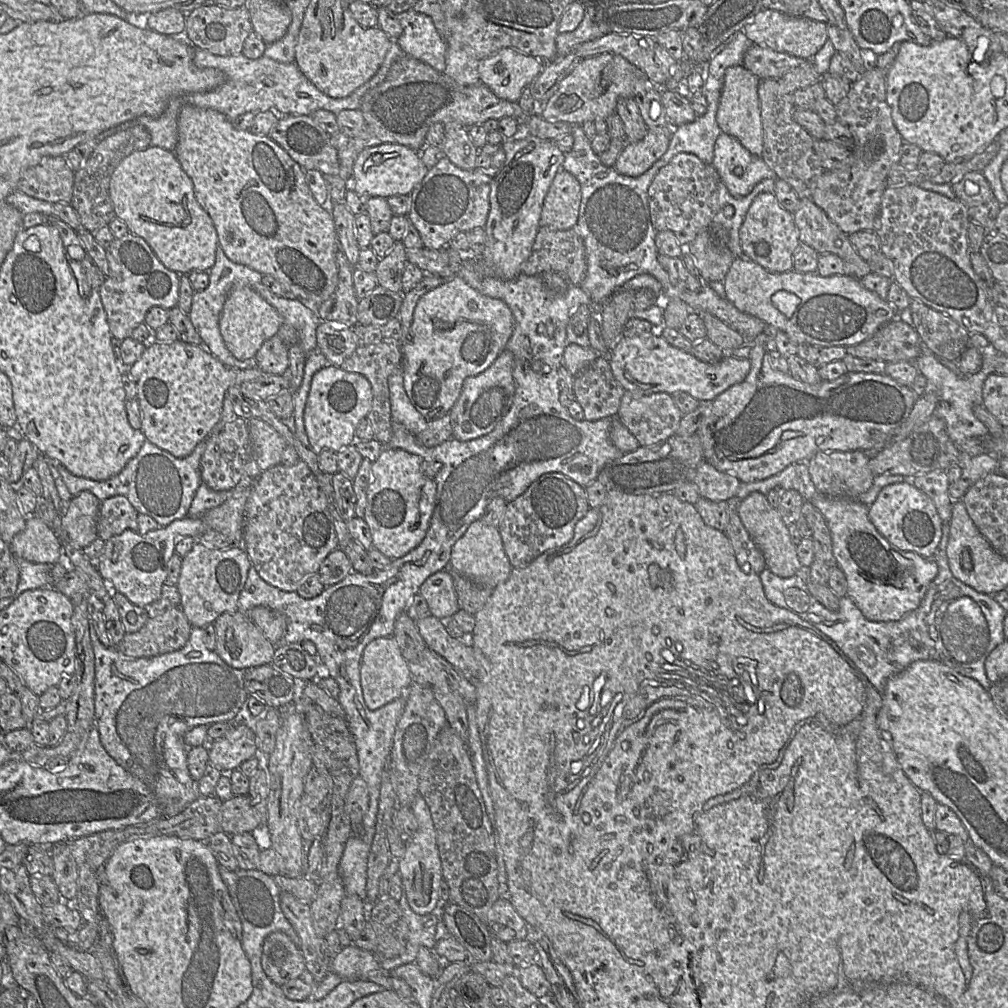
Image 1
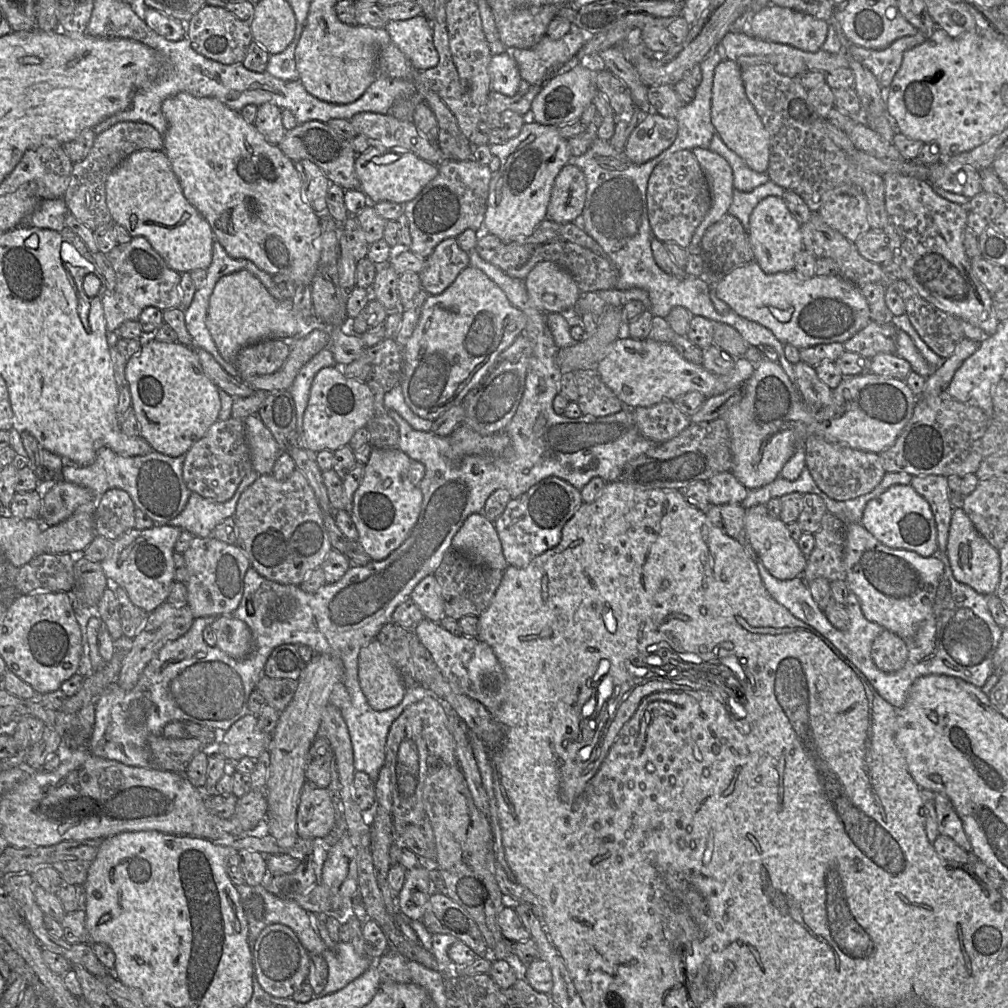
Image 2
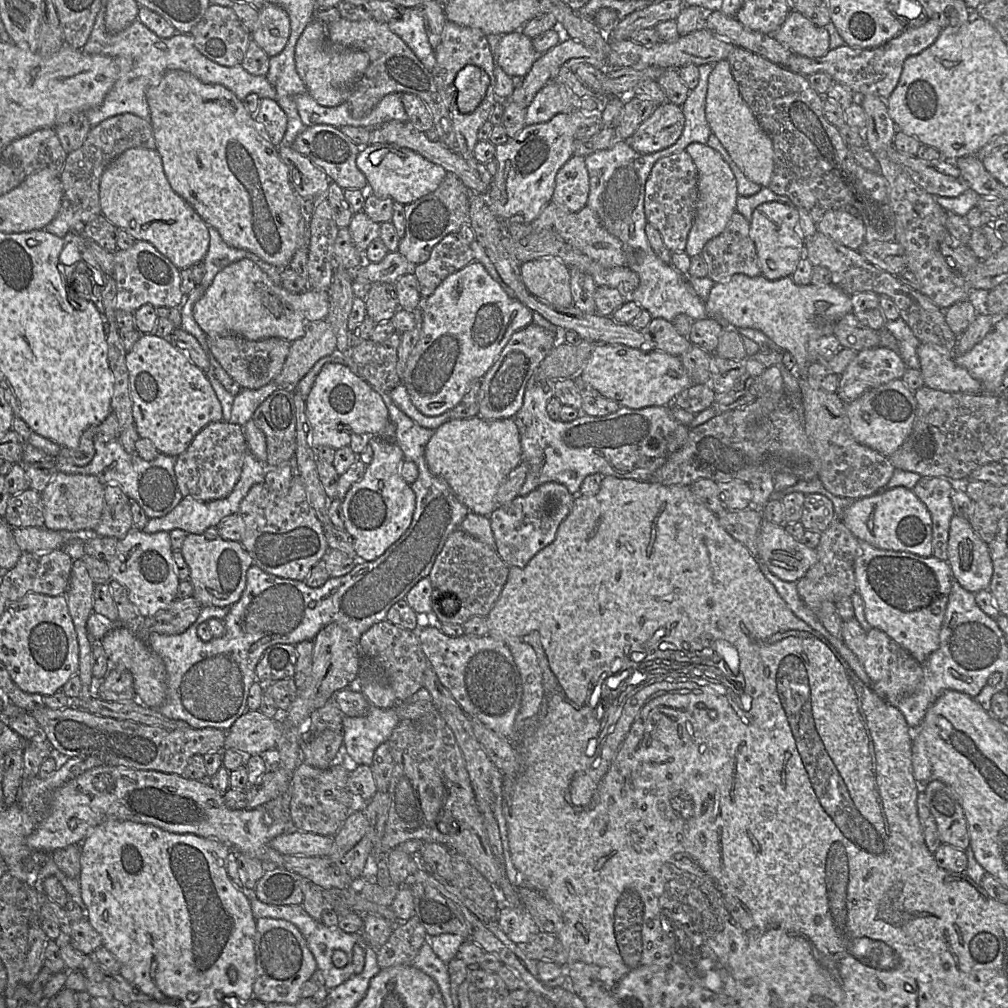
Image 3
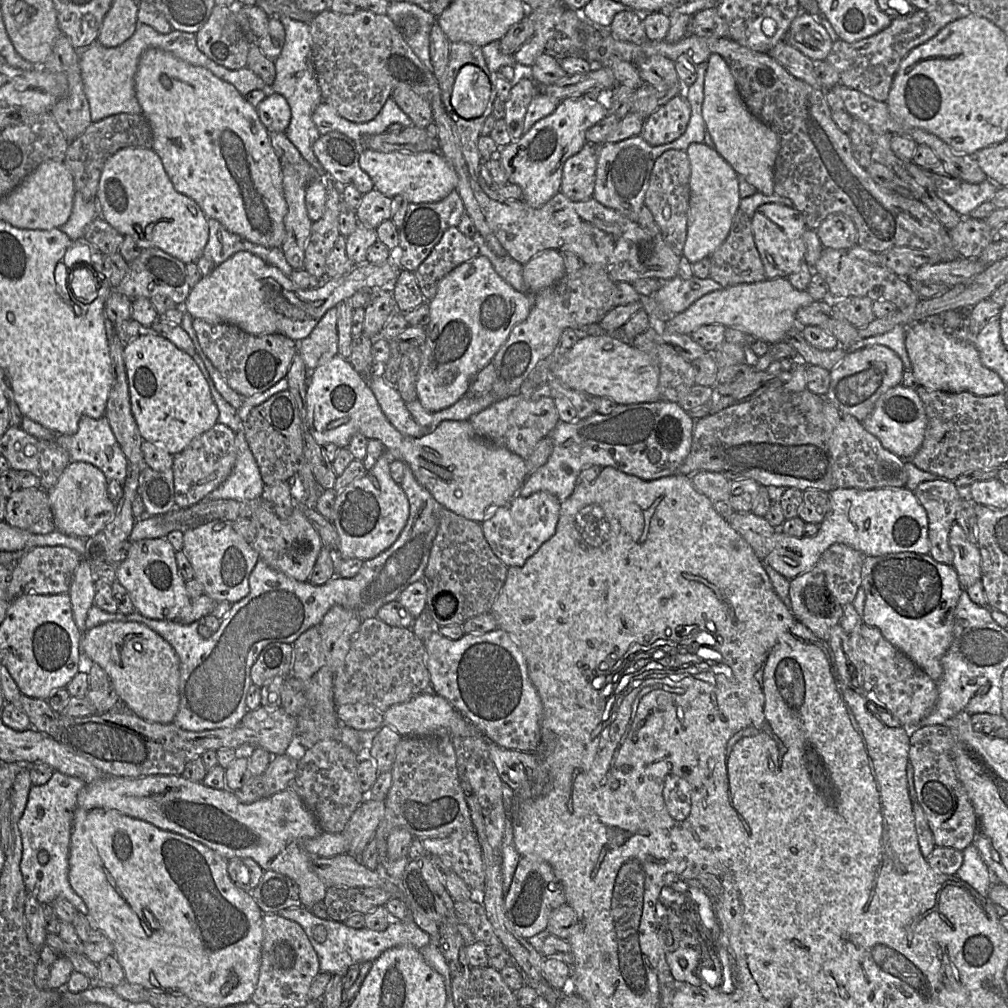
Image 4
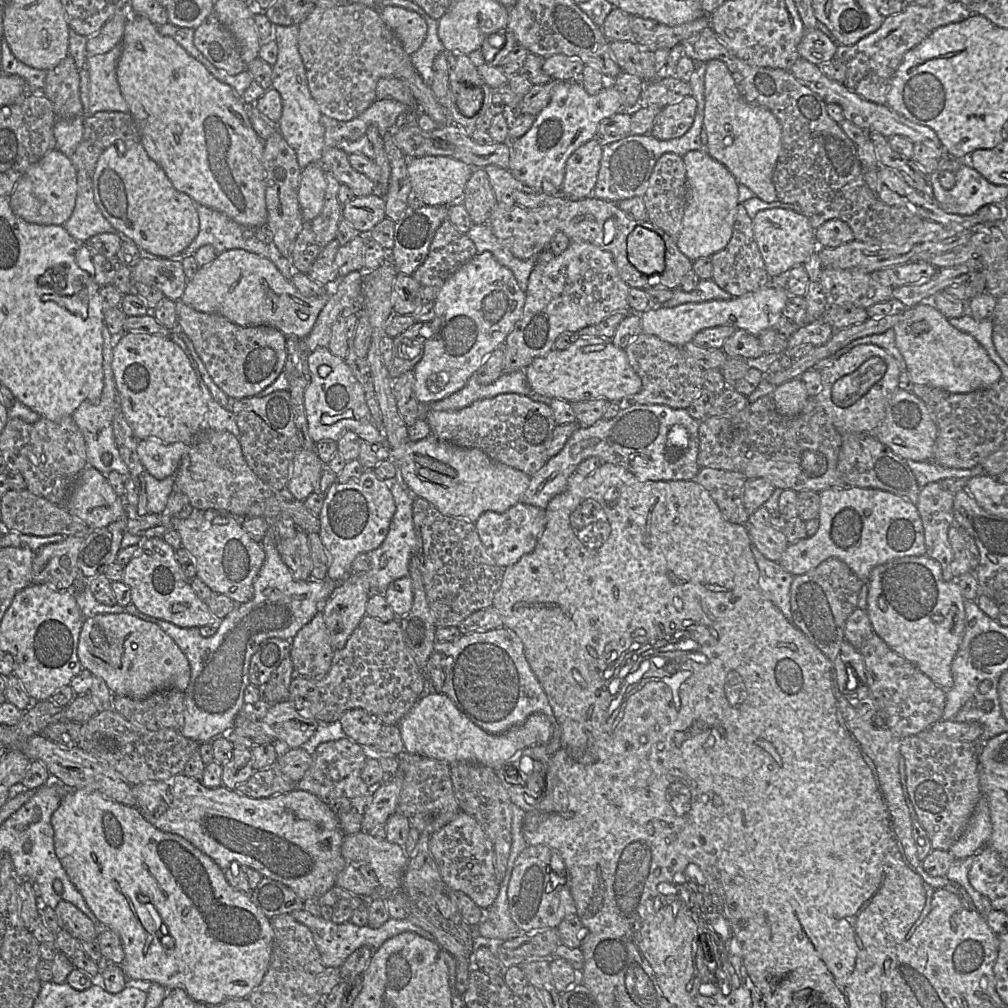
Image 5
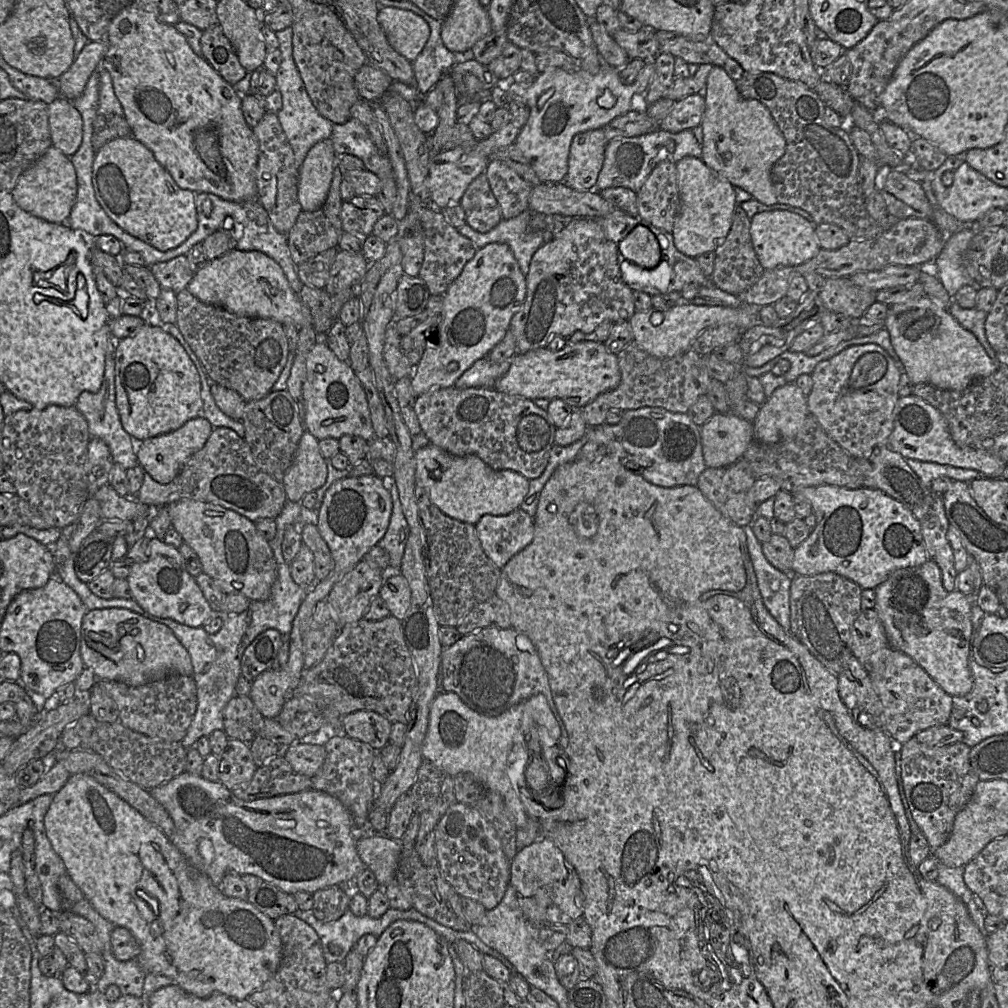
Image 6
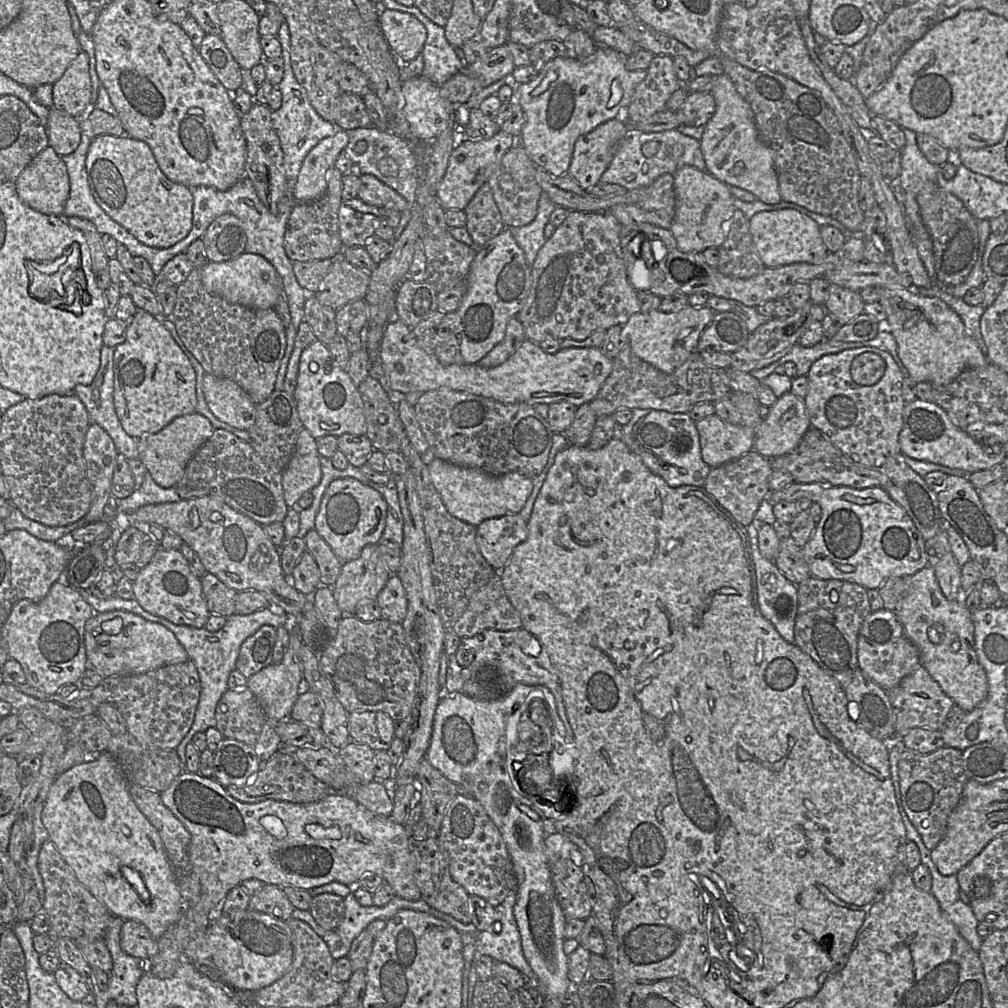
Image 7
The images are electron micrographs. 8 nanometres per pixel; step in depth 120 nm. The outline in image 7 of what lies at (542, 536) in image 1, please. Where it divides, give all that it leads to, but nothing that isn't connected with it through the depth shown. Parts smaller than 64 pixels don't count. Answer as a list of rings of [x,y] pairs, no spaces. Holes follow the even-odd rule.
[[[519,513],[489,518],[476,526],[477,546],[497,572],[508,563],[514,548],[527,538],[527,522]]]

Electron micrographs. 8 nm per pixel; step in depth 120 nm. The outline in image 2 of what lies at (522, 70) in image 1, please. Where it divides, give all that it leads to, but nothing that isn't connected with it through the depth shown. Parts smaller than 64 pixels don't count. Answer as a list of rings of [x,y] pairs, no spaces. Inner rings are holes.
[[[509,50],[491,57],[488,72],[492,90],[506,96],[514,96],[518,93],[522,78]]]

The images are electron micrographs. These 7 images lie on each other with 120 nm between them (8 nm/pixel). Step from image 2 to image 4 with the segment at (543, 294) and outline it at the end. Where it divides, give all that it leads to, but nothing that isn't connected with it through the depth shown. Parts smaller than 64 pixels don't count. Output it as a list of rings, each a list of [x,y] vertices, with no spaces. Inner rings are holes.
[[[547,249],[523,265],[523,280],[531,294],[550,288],[565,276],[563,257],[559,250]]]

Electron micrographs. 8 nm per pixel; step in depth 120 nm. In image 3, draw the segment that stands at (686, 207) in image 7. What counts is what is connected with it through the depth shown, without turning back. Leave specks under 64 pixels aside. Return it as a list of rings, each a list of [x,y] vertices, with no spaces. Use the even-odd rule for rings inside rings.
[[[693,142],[686,147],[685,151],[691,156],[695,164],[698,182],[696,214],[685,247],[685,253],[693,257],[702,253],[705,244],[710,239],[724,231],[736,211],[738,192],[734,173],[717,150],[707,144]]]

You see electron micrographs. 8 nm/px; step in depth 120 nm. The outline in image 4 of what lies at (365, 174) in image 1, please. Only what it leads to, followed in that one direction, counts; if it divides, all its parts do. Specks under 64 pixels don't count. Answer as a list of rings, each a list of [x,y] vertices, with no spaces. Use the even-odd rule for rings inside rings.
[[[364,149],[359,155],[359,166],[371,178],[374,188],[386,197],[401,195],[409,203],[439,202],[458,184],[458,176],[440,152],[379,152]]]

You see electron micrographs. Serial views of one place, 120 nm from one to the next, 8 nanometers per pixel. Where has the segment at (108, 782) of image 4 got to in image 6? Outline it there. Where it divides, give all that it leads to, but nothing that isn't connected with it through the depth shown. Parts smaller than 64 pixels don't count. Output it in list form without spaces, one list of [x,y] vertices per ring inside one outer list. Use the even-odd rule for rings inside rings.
[[[187,772],[167,783],[149,790],[172,818],[175,829],[168,838],[196,870],[206,874],[214,885],[219,886],[225,874],[234,871],[239,875],[252,874],[272,883],[282,891],[295,894],[300,891],[315,893],[318,890],[337,886],[343,882],[354,882],[367,868],[357,852],[357,842],[375,831],[367,826],[355,824],[352,814],[330,794],[307,789],[298,793],[271,798],[245,801],[236,797],[220,781],[209,781]]]

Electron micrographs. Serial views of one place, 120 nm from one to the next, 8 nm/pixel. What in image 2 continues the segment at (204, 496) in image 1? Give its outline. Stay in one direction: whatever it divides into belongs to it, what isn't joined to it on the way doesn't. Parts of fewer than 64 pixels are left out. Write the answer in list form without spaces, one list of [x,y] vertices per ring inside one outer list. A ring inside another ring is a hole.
[[[255,469],[251,470],[240,483],[235,495],[223,503],[192,493],[184,510],[167,524],[189,531],[195,537],[209,537],[217,525],[235,516],[242,494],[259,476]]]

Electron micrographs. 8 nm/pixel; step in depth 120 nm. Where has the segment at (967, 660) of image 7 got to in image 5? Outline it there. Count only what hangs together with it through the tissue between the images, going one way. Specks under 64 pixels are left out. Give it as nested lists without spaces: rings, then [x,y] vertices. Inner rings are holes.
[[[926,556],[892,559],[874,567],[866,582],[867,614],[875,632],[895,653],[912,663],[936,685],[948,690],[953,685],[951,664],[958,651],[965,628],[965,598],[957,580],[945,581],[940,564]]]

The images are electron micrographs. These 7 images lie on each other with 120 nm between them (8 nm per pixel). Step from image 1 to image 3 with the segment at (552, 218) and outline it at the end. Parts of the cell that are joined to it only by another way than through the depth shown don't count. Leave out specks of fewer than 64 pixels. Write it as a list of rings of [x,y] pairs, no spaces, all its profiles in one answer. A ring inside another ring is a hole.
[[[572,156],[558,171],[552,202],[570,212],[587,205],[590,191],[589,174],[582,156]]]

